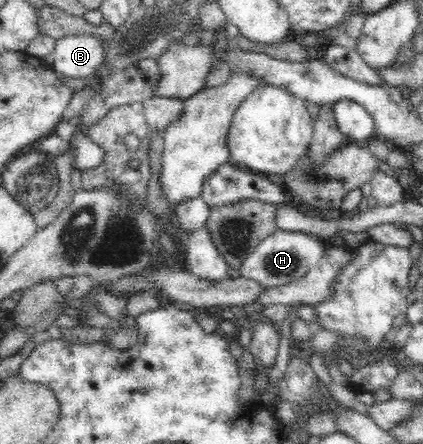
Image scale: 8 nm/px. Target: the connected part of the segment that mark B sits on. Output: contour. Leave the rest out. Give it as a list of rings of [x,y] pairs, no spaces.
[[[66,35],[56,41],[54,52],[43,61],[62,77],[96,82],[96,73],[104,63],[104,49],[104,43],[92,35]]]

